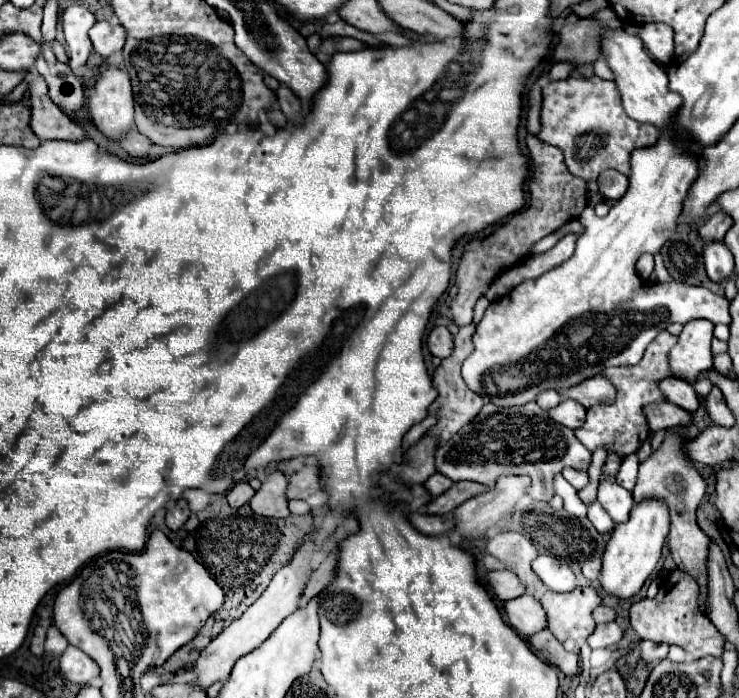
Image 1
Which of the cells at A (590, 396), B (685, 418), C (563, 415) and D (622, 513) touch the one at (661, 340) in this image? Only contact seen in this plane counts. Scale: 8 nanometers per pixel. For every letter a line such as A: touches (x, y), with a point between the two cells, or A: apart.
A: touches (615, 396)
B: touches (644, 412)
C: touches (584, 421)
D: touches (616, 452)

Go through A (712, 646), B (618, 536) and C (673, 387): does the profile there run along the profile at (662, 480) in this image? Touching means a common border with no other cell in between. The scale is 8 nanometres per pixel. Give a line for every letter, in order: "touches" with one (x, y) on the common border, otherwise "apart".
A: touches (697, 587)
B: touches (668, 510)
C: apart

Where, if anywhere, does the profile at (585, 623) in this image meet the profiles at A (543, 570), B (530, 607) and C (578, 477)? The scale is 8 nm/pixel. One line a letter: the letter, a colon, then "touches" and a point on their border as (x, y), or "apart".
A: touches (563, 592)
B: touches (546, 614)
C: apart

